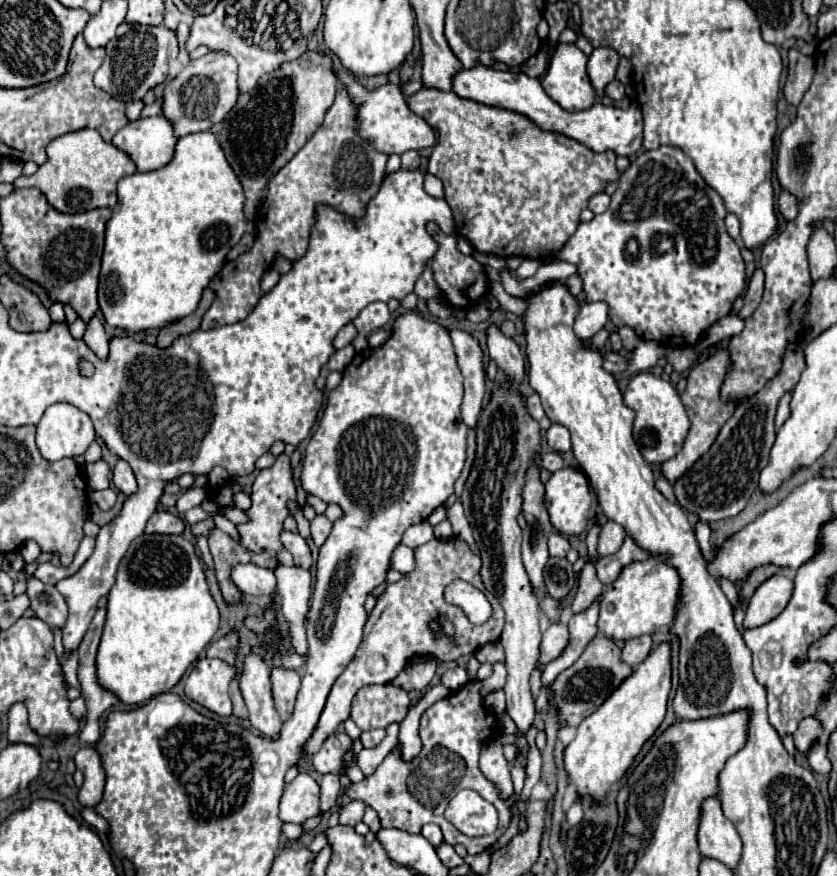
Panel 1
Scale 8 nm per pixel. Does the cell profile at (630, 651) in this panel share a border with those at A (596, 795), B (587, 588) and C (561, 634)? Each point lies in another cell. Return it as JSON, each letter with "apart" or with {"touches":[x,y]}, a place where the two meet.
{"A":{"touches":[644,658]},"B":"apart","C":"apart"}

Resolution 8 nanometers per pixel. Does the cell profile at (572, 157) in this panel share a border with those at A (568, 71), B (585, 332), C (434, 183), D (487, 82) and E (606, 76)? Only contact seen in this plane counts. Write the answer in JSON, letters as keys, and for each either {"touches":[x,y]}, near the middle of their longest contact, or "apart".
{"A":"apart","B":"apart","C":{"touches":[438,179]},"D":{"touches":[535,123]},"E":"apart"}

